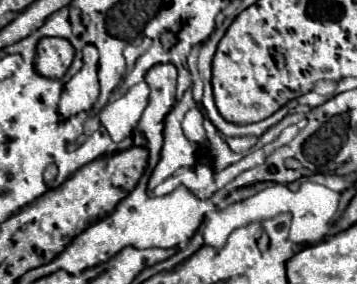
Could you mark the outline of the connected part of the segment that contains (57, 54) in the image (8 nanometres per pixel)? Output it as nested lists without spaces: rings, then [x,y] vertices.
[[[43,38],[37,46],[35,68],[45,78],[63,78],[75,56],[75,48],[65,38]]]

